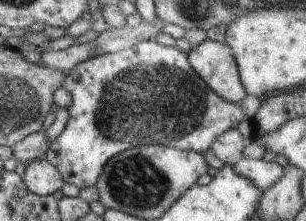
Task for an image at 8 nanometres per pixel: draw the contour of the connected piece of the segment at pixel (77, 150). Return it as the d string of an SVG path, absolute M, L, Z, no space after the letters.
M154 39L76 64L66 73L62 87L72 94L70 118L60 136L49 144L46 160L60 172L64 183L74 184L79 189L95 187L110 158L130 146L160 144L202 153L210 149L218 136L238 128L247 119L241 103L224 100L203 82L190 65L188 53L162 46Z

